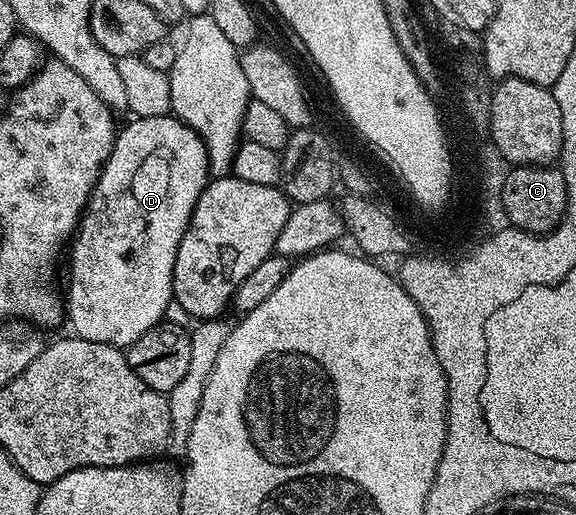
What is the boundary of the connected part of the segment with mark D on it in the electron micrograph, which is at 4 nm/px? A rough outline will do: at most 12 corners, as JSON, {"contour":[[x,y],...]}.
{"contour":[[175,115],[119,128],[70,243],[75,338],[127,349],[173,306],[210,182]]}

